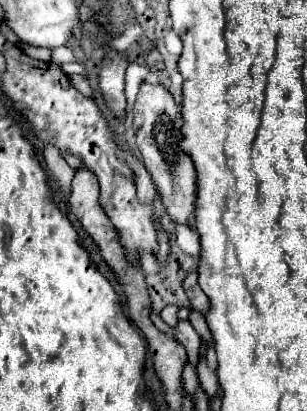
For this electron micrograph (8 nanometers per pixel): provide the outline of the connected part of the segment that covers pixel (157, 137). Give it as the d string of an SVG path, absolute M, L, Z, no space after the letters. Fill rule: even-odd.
M143 81L131 113L133 113L133 127L137 131L137 147L141 149L143 163L155 181L161 203L165 205L169 217L175 223L191 225L195 209L195 169L191 157L187 157L179 149L183 121L179 117L177 103L161 83Z

